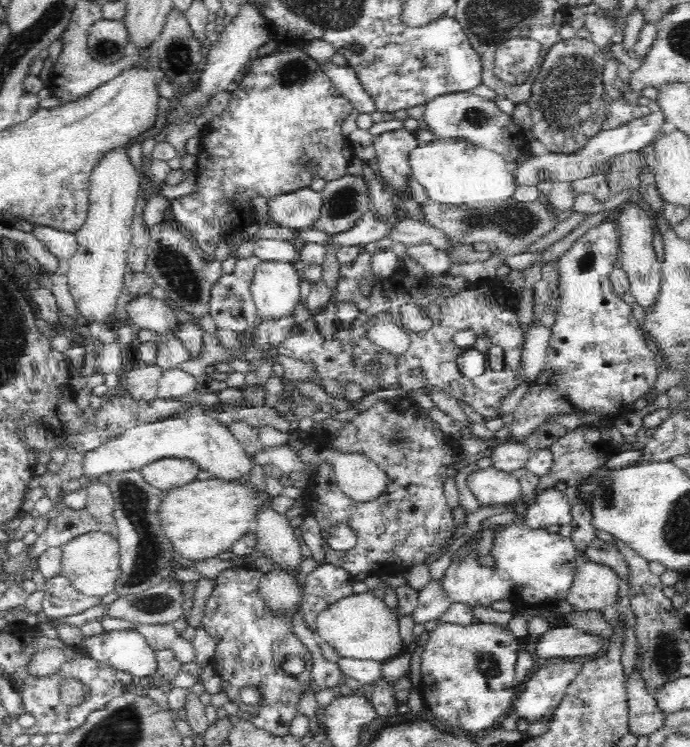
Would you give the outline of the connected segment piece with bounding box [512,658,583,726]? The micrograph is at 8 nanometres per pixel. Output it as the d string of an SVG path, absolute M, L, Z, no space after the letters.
M576 658L574 660L566 659L552 659L548 660L544 666L537 672L534 672L532 676L524 683L524 690L513 704L512 713L516 715L519 720L524 720L530 724L536 724L536 722L548 721L548 724L552 722L554 713L560 702L565 697L568 685L576 678L576 675L583 668L583 659Z

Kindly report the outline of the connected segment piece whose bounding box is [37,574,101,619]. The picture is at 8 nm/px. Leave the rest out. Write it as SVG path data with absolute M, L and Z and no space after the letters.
M60 574L44 578L43 582L38 583L37 590L42 593L42 602L40 602L42 612L53 619L80 614L101 602L101 598L84 596L74 590L68 580Z

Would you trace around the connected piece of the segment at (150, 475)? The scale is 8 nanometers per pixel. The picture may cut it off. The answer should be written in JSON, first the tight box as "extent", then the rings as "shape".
{"extent":[140,458,199,492],"shape":[[[172,458],[152,462],[142,467],[140,471],[146,482],[163,492],[194,481],[199,472],[192,462]]]}

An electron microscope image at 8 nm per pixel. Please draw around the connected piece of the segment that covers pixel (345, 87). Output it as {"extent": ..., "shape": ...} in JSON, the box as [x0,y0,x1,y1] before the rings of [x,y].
{"extent":[323,63,376,114],"shape":[[[335,63],[329,64],[329,67],[323,68],[330,77],[336,90],[347,98],[353,108],[362,114],[372,114],[376,112],[374,101],[368,96],[360,82],[358,73],[349,64],[339,66]]]}

